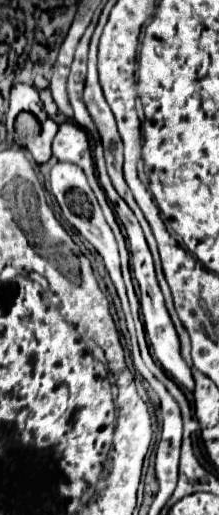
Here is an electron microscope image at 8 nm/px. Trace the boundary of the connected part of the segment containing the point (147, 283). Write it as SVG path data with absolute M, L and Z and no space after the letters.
M131 261L131 267L133 267L133 273L135 273L135 279L139 281L139 289L141 289L141 315L143 315L143 325L147 327L145 329L145 335L149 339L149 345L153 349L153 355L157 357L157 361L161 363L163 371L177 383L181 385L183 389L187 391L193 391L195 389L195 383L193 383L193 377L191 377L191 369L187 367L187 363L183 361L181 357L181 351L179 351L179 337L177 337L177 331L173 327L173 321L165 309L165 303L163 303L163 293L159 289L159 283L155 279L155 269L153 269L153 261Z

